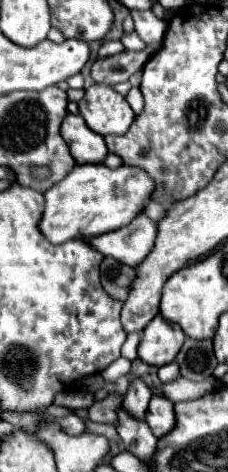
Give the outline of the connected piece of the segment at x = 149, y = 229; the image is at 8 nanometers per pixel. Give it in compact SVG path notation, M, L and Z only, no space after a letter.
M140 213L136 219L132 219L132 223L128 223L128 227L120 227L120 231L108 231L108 235L98 235L88 243L104 257L114 257L124 265L136 267L140 259L152 251L154 239L156 223Z

